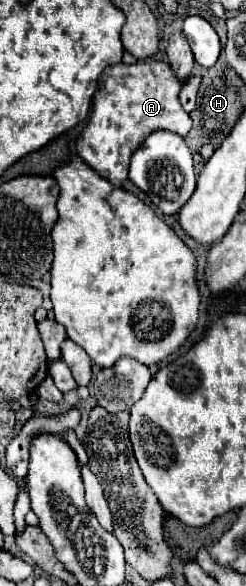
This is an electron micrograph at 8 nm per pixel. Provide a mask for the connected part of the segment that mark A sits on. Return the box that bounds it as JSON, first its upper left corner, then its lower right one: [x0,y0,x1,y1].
[75,59,191,187]

